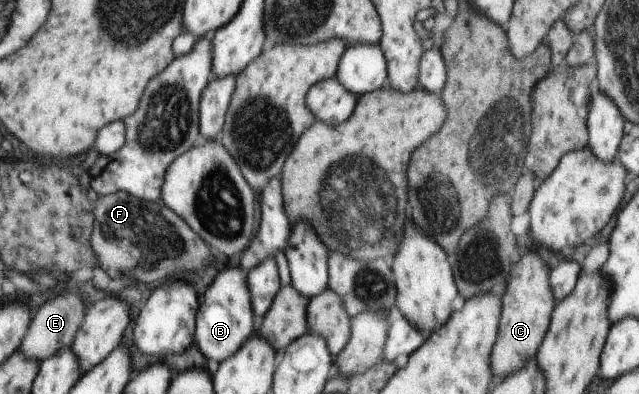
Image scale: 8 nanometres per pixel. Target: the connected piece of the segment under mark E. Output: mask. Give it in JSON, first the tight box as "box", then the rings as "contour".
{"box":[21,294,88,363],"contour":[[[67,294],[62,296],[55,296],[55,298],[46,301],[44,304],[36,308],[33,322],[29,327],[27,336],[21,343],[21,350],[25,354],[25,358],[33,358],[39,360],[41,363],[51,356],[55,356],[59,350],[69,348],[75,342],[77,333],[81,330],[84,323],[85,315],[87,314],[88,307],[81,296],[77,294]]]}

